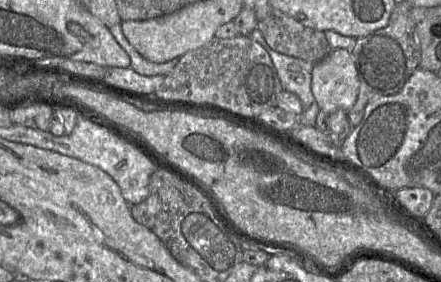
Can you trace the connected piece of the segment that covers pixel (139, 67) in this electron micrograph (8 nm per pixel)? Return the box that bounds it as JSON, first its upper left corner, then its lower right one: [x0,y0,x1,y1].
[110,24,180,76]

